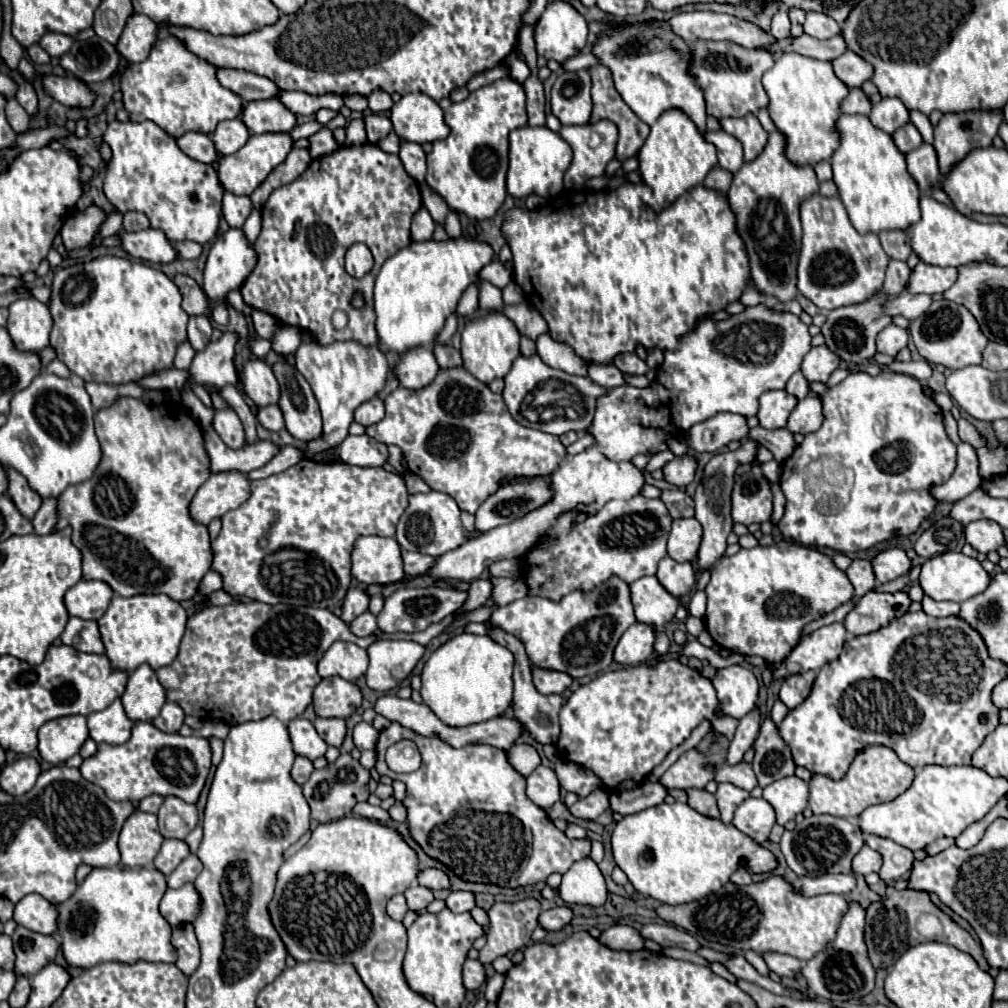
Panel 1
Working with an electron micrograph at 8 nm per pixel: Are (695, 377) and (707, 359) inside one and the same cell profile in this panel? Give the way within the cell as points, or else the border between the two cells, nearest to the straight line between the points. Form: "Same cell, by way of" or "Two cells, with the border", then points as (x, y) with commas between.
Same cell, by way of (692, 369)

